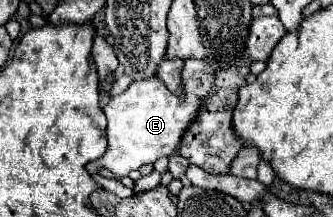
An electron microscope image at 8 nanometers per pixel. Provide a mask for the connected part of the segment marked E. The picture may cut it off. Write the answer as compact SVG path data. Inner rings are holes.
M185 61L183 67L183 83L185 83L185 99L175 97L159 79L133 81L129 89L117 97L111 97L103 107L107 117L107 151L103 157L87 163L87 173L97 175L107 169L117 179L129 175L133 169L141 169L147 163L155 163L159 157L169 155L179 147L183 131L189 127L191 119L197 115L199 99L205 97L211 89L211 79L219 71L215 63L209 61Z

